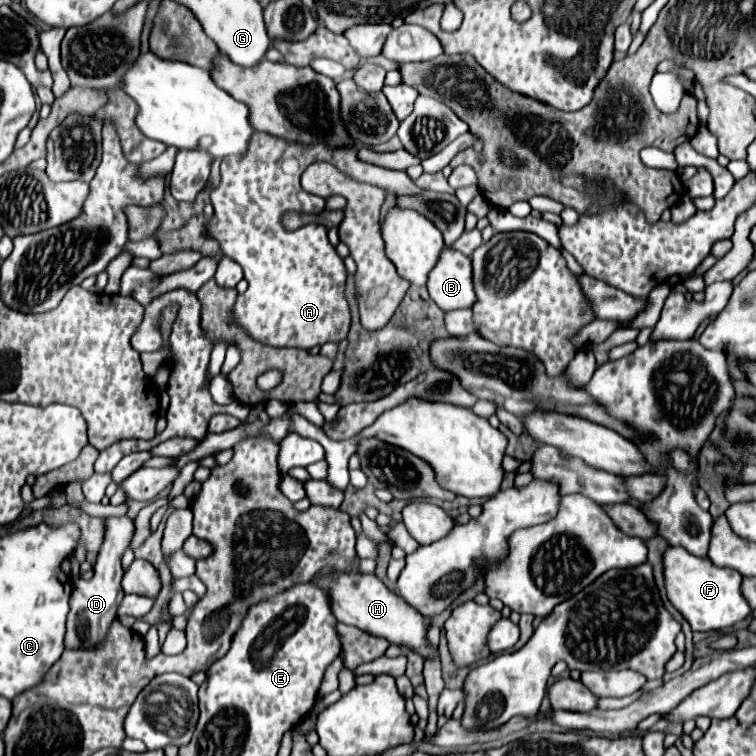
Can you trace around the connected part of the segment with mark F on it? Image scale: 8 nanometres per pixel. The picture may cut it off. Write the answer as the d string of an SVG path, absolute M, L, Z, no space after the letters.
M670 546L664 554L664 576L672 606L690 622L694 632L730 628L752 614L752 608L742 596L742 576L732 568L714 566L708 558L698 558L684 548Z

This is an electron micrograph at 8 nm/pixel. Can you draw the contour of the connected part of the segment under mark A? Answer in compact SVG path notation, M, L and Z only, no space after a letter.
M256 132L252 136L252 144L248 148L248 156L244 160L236 160L236 156L228 156L222 160L222 180L212 190L212 206L214 216L208 224L208 230L218 240L224 256L236 260L242 270L244 278L248 280L248 288L244 294L238 296L234 304L234 318L236 322L246 328L254 340L260 340L270 346L278 348L314 348L326 342L342 342L348 336L350 328L350 306L346 300L346 278L348 272L344 268L344 260L338 256L336 248L330 244L326 236L326 228L320 224L308 224L294 232L286 232L280 224L280 218L288 210L296 212L322 212L326 200L314 194L308 194L300 186L302 172L314 162L330 162L336 168L342 168L344 174L358 182L368 182L380 188L388 188L392 194L408 194L420 192L414 182L408 178L406 172L386 170L374 164L360 162L356 158L356 148L340 148L340 152L332 152L322 144L316 148L304 148L302 144L286 144L286 140L276 140L276 136L268 136L266 132Z

